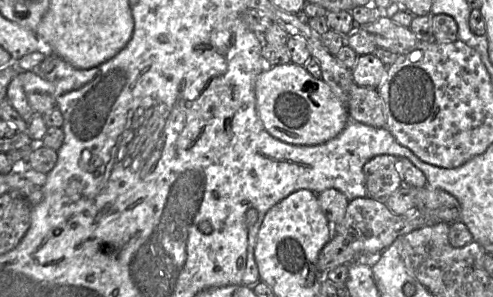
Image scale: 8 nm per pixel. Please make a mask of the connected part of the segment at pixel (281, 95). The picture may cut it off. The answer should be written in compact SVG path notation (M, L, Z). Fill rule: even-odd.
M289 64L265 67L254 83L254 99L260 121L274 138L290 145L313 146L325 143L338 136L349 122L346 105L332 92L321 78L313 77L302 65Z

